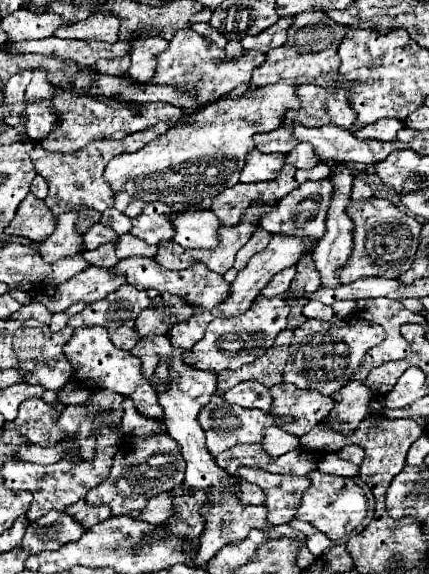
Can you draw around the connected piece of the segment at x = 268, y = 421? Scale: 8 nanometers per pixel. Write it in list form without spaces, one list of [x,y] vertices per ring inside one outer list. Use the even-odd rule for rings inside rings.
[[[214,394],[210,398],[210,402],[200,410],[198,414],[198,424],[204,430],[206,436],[206,448],[212,454],[212,458],[216,458],[220,452],[236,446],[236,444],[256,444],[262,440],[262,430],[268,426],[280,426],[282,422],[272,416],[272,414],[264,414],[260,410],[244,410],[240,406],[232,406],[228,402],[224,402],[224,398],[220,394]]]

